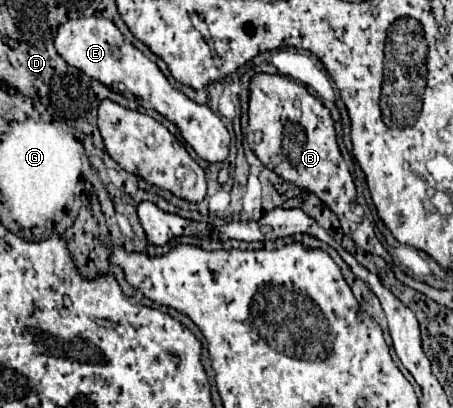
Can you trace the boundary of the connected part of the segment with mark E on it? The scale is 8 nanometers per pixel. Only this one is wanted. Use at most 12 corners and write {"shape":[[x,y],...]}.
{"shape":[[69,19],[55,49],[183,131],[201,159],[229,155],[209,107],[179,93],[113,21]]}

